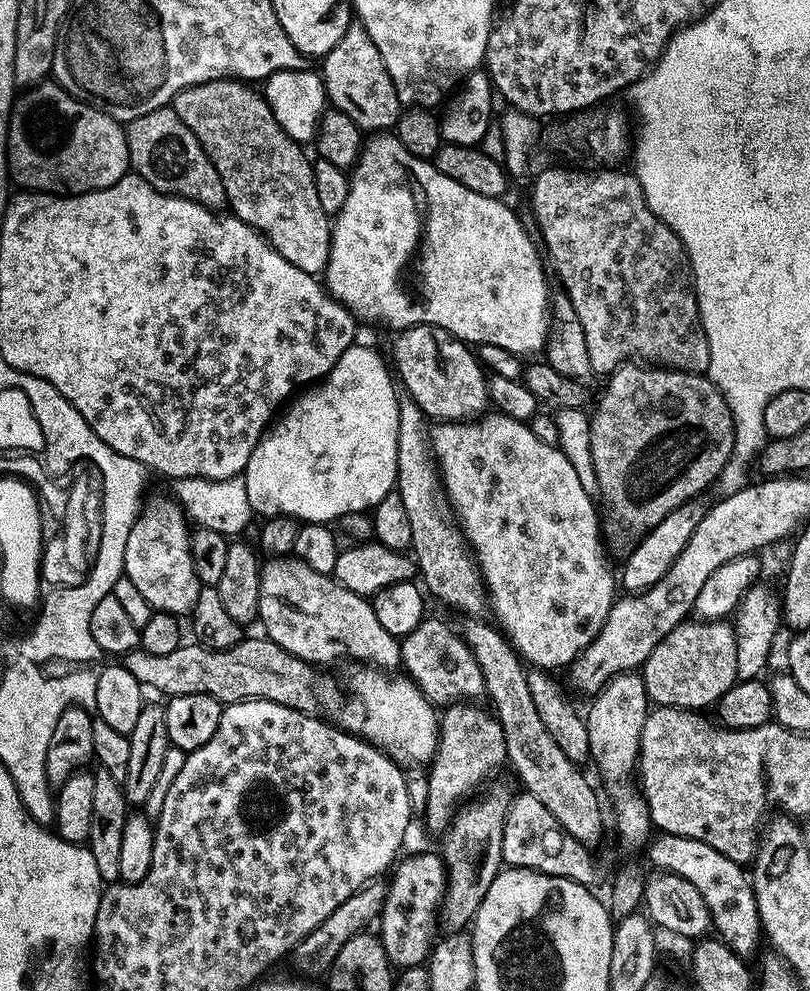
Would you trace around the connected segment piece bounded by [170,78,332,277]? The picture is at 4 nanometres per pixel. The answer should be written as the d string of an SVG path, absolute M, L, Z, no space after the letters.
M235 78L211 80L205 84L195 84L182 90L172 101L170 107L176 111L178 118L190 126L194 138L202 142L202 150L214 162L214 170L218 170L218 178L222 178L224 199L231 215L237 216L251 228L261 232L290 262L290 266L298 266L298 270L306 270L306 274L319 277L328 265L328 251L332 245L332 230L327 219L322 218L318 206L318 194L314 191L313 161L308 160L305 149L296 140L291 140L278 126L268 109L268 102L259 91L251 92L247 83Z

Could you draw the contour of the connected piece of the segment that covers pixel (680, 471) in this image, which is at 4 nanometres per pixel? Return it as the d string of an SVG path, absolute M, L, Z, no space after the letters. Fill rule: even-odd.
M625 362L615 372L611 373L607 380L608 389L605 390L604 397L601 398L600 405L596 408L596 413L592 412L590 416L590 453L593 455L594 473L597 475L599 489L601 490L601 496L598 500L602 505L603 539L613 553L616 551L620 552L619 554L624 554L629 551L630 546L635 545L640 537L648 533L654 526L658 526L658 522L662 522L662 518L666 518L666 514L678 510L678 506L682 506L688 500L697 499L701 494L704 494L707 488L709 491L715 485L720 478L721 470L732 459L734 418L730 414L730 406L726 406L726 398L722 398L722 394L716 389L716 385L708 379L707 375L699 372L680 372L677 368L649 366L644 362Z

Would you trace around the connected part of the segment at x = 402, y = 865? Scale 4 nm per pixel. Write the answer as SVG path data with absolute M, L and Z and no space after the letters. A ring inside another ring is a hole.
M420 852L417 856L406 856L391 869L386 902L378 917L380 941L386 950L389 962L397 969L409 968L415 964L424 964L427 961L432 945L438 936L438 931L436 932L438 913L440 905L444 902L444 892L448 889L448 870L444 866L443 855L436 853L435 856L432 852Z

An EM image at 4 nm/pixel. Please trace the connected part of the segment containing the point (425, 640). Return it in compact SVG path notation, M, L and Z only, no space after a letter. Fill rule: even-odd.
M425 618L410 634L400 640L400 662L409 680L422 690L433 705L447 706L457 702L472 702L483 697L484 675L476 656L468 648L463 635L444 620Z

